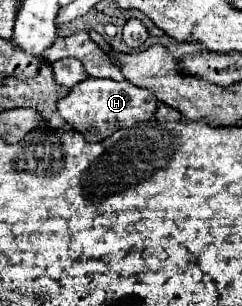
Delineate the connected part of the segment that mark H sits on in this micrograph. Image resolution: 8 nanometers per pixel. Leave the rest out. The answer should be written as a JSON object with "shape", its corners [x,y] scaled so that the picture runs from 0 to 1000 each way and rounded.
{"shape":[[[355,255],[322,281],[289,288],[281,314],[240,327],[240,373],[322,425],[364,464],[405,464],[496,418],[554,412],[562,399],[620,392],[653,353],[653,327],[628,294],[570,288],[537,268],[479,268],[438,255]]]}

